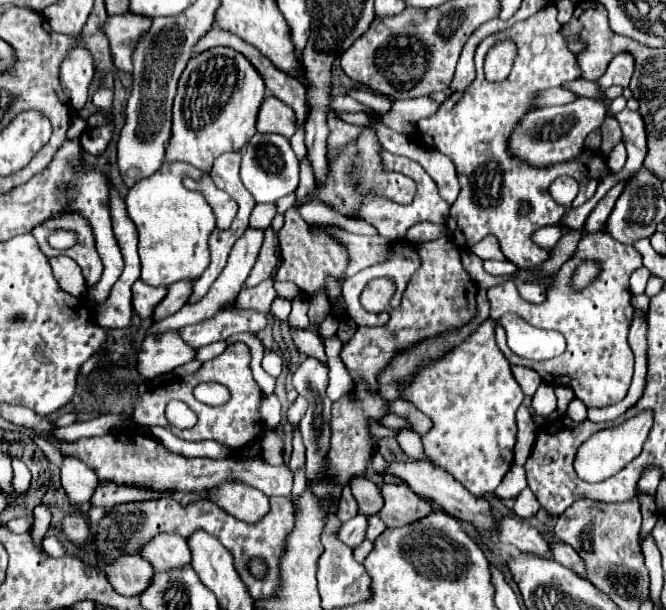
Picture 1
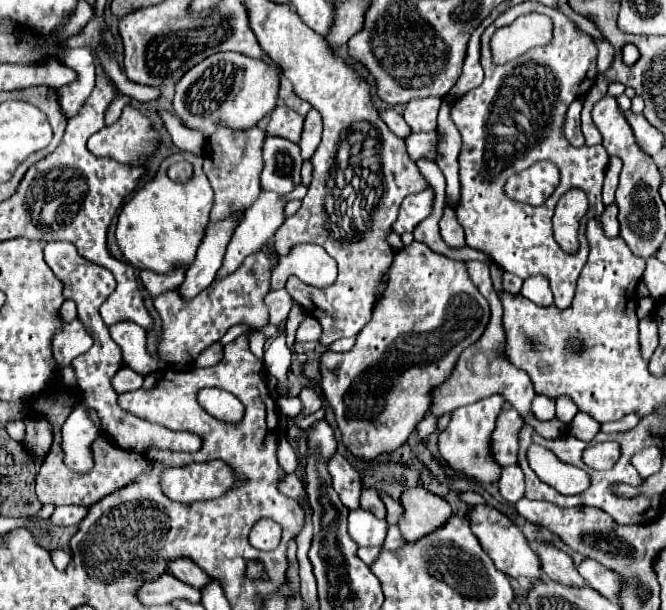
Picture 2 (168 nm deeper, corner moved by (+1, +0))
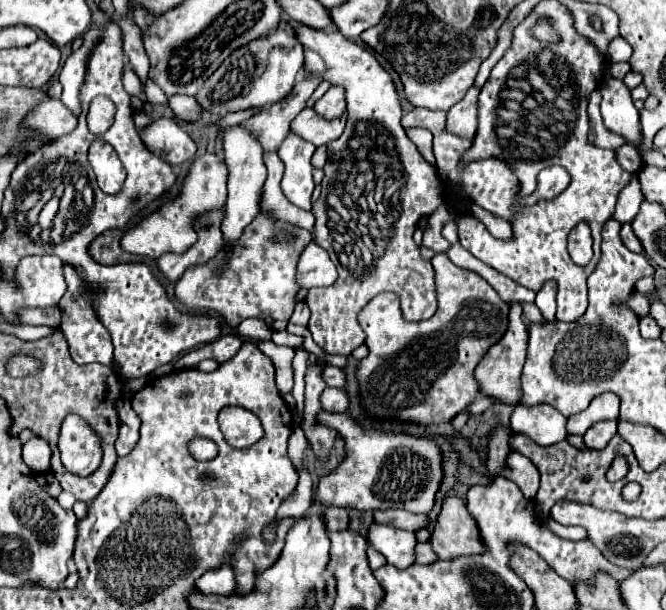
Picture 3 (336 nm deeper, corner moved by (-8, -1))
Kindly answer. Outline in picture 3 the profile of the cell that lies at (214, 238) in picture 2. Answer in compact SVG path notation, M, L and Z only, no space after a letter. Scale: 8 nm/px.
M227 126L221 128L221 142L223 142L223 154L225 154L225 164L229 168L229 196L225 202L225 220L223 220L223 234L231 242L235 242L243 228L253 222L253 218L261 212L261 194L263 194L263 184L267 178L267 168L263 162L263 148L257 142L257 136L245 130L243 126Z

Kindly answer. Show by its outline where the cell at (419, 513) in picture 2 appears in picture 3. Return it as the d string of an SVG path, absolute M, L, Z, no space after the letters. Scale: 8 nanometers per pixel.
M445 498L431 536L431 546L441 560L485 552L477 524L461 498Z

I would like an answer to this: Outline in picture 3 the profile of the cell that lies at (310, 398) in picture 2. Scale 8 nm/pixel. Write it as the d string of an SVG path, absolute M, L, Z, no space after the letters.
M327 388L321 394L321 404L327 412L347 412L349 410L349 396L341 388Z

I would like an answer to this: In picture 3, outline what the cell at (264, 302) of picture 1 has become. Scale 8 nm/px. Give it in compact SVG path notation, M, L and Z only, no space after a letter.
M311 242L299 258L297 282L301 284L301 288L315 288L315 286L331 286L335 280L337 268L329 260L327 250Z

